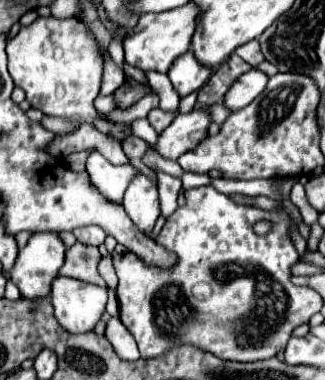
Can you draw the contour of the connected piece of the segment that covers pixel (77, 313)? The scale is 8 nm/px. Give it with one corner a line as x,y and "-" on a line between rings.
56,276
50,290
56,320
72,334
90,332
106,310
108,292
102,286
76,278

